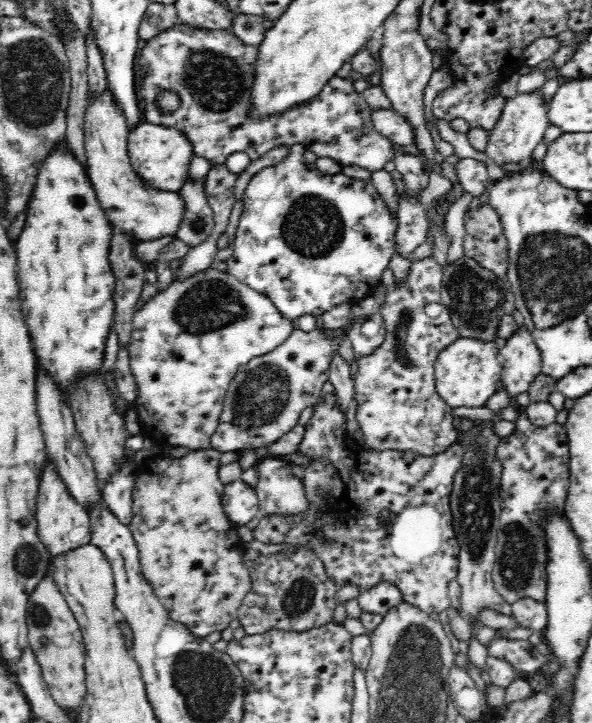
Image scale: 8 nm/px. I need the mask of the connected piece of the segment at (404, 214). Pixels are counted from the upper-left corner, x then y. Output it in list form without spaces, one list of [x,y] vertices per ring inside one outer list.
[[[406,198],[398,204],[399,224],[395,232],[395,249],[402,255],[412,253],[428,233],[428,219],[420,205],[420,199]]]

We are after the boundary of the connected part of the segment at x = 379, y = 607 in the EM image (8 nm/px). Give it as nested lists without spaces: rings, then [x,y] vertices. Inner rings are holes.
[[[386,582],[361,593],[356,600],[366,614],[382,614],[383,617],[391,608],[403,602],[400,591]]]

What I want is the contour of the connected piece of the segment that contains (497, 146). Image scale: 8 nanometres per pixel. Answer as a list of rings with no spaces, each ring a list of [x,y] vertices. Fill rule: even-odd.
[[[540,89],[526,94],[517,94],[506,100],[498,124],[489,132],[486,154],[496,164],[518,163],[532,156],[532,151],[544,138],[546,128],[550,126],[548,107]]]

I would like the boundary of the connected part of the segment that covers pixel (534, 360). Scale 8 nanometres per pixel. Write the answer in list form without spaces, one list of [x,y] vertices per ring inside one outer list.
[[[523,327],[510,336],[499,355],[503,365],[502,383],[514,396],[527,392],[536,376],[542,373],[540,349],[530,331]]]

